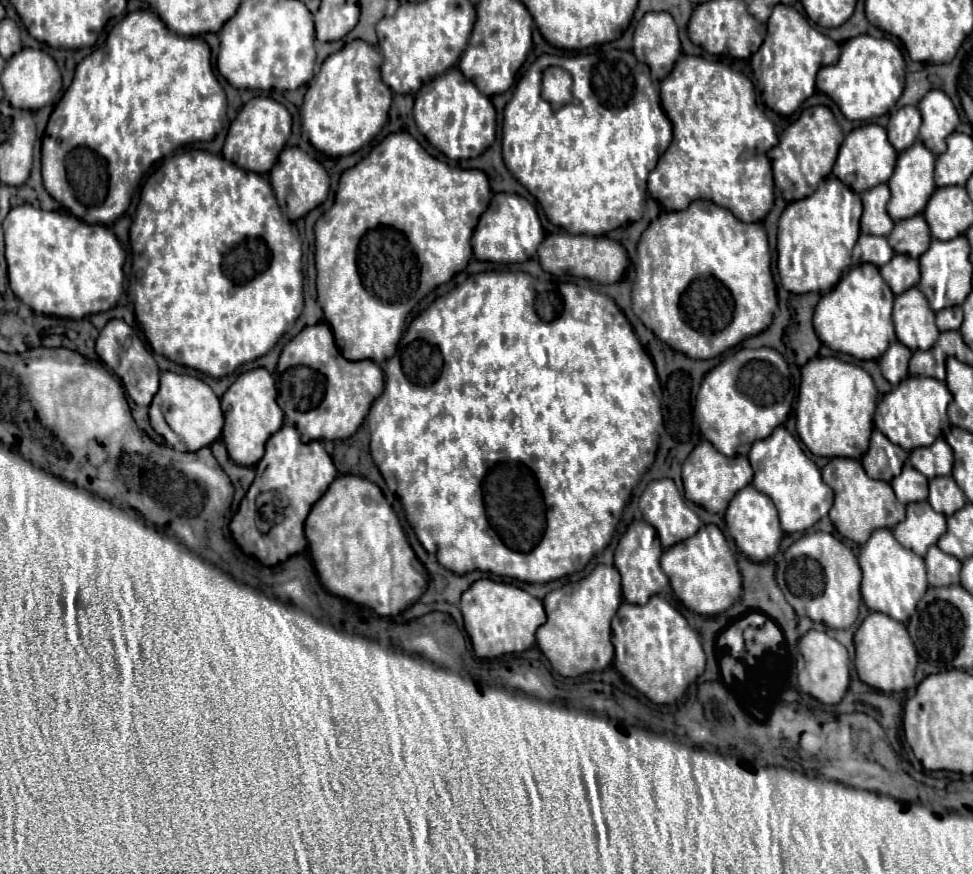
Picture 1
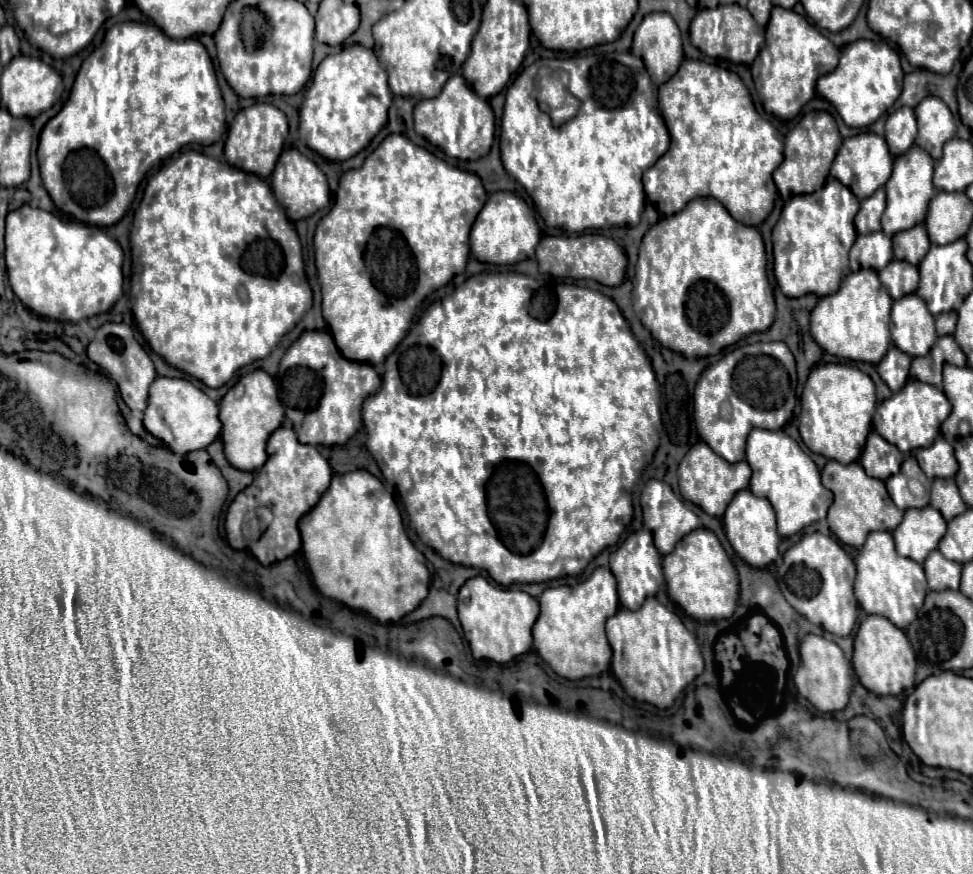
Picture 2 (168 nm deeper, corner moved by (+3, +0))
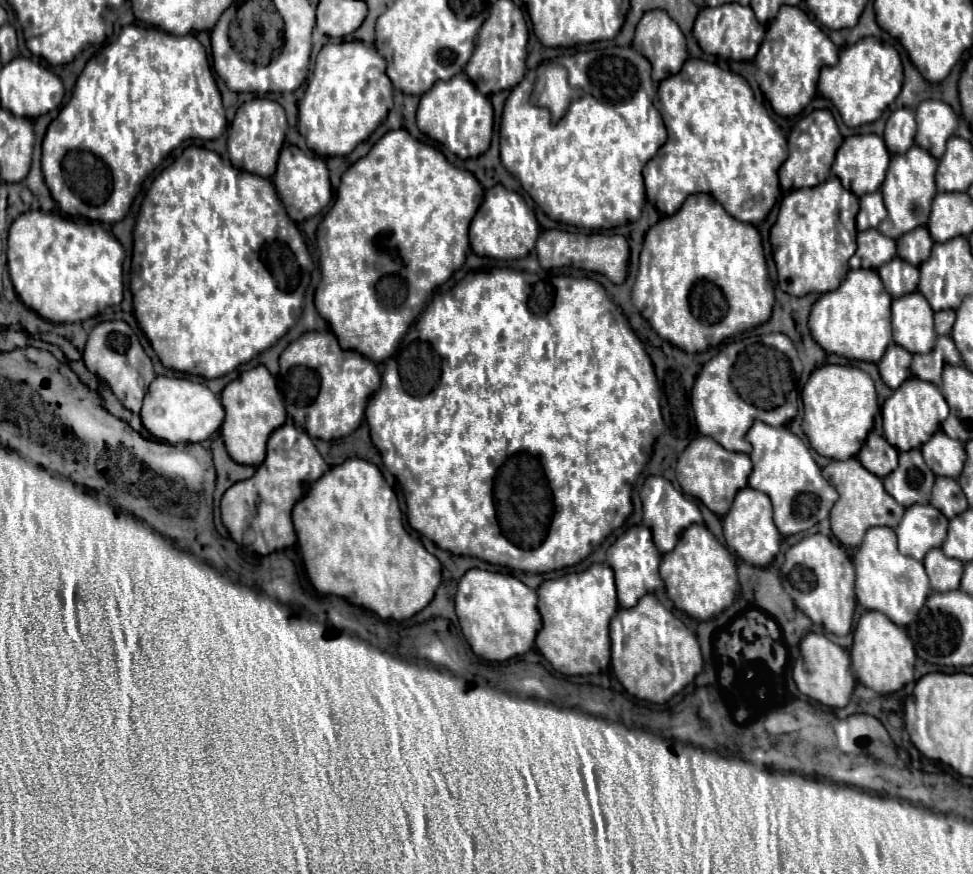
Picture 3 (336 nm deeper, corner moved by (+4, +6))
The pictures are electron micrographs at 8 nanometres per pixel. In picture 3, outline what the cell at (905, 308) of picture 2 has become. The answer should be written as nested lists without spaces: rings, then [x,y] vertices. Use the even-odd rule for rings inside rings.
[[[913,291],[893,299],[891,311],[893,341],[903,345],[909,353],[929,353],[937,333],[933,329],[933,311],[927,299],[919,291]]]

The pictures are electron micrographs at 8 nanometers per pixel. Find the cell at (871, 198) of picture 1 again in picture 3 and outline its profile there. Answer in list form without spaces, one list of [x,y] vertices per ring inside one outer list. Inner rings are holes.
[[[877,189],[875,193],[867,193],[861,197],[861,209],[857,213],[857,229],[871,229],[877,227],[887,217],[887,209],[883,203],[883,195]]]

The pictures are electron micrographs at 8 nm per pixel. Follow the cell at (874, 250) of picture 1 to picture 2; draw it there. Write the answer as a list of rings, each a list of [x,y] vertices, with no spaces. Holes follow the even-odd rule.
[[[876,231],[876,235],[860,235],[852,245],[850,257],[864,269],[880,271],[894,259],[892,239],[886,237],[882,231]]]

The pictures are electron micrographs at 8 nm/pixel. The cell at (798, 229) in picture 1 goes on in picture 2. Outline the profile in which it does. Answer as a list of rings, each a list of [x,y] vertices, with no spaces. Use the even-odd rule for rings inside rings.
[[[832,177],[826,181],[826,185],[820,191],[814,191],[812,195],[796,195],[786,203],[776,227],[772,229],[774,275],[784,295],[802,297],[802,295],[814,293],[818,297],[824,297],[838,291],[842,277],[848,273],[848,251],[856,239],[854,217],[858,209],[860,209],[860,203],[852,195],[852,191],[848,191],[848,187],[844,187],[838,179],[832,179]]]

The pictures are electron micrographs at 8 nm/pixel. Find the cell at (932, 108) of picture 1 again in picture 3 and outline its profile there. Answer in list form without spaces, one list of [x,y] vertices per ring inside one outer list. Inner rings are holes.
[[[927,99],[917,107],[917,135],[915,145],[927,149],[935,159],[939,159],[945,153],[947,139],[957,129],[957,115],[951,109],[951,105]]]

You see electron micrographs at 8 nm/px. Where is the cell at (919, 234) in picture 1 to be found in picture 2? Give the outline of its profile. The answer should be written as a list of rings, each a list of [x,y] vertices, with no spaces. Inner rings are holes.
[[[916,225],[912,229],[896,233],[892,237],[892,243],[894,243],[896,259],[904,259],[912,265],[918,265],[930,247],[930,239],[924,225]]]

